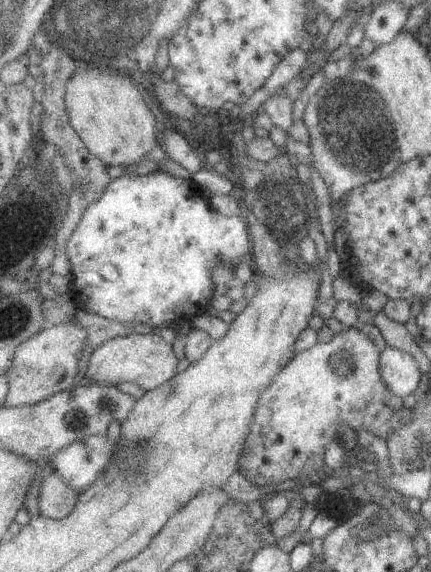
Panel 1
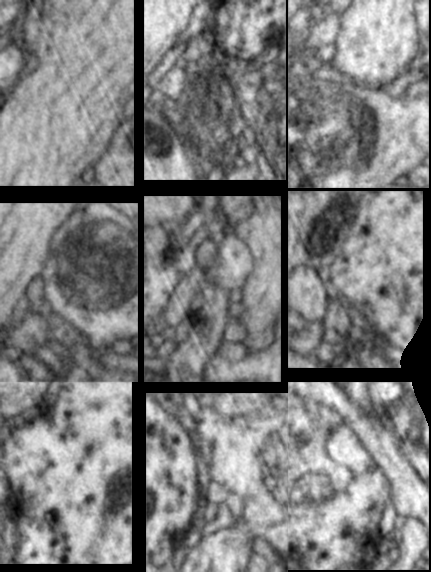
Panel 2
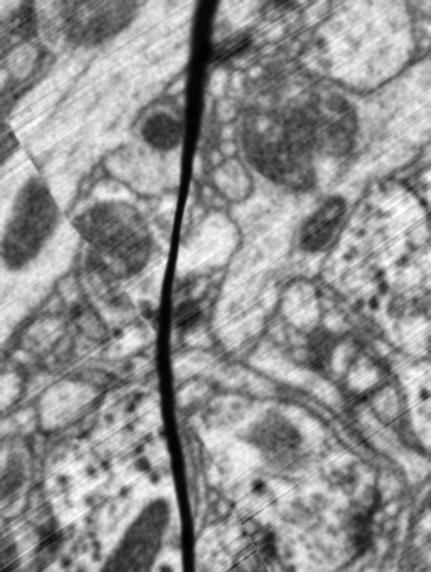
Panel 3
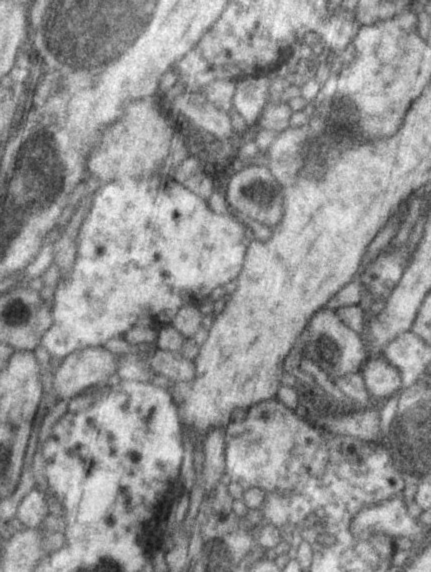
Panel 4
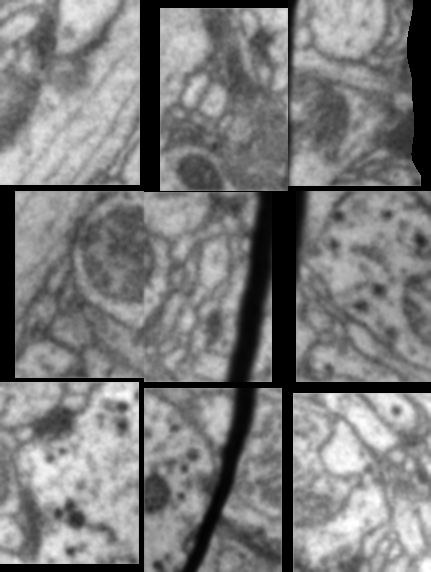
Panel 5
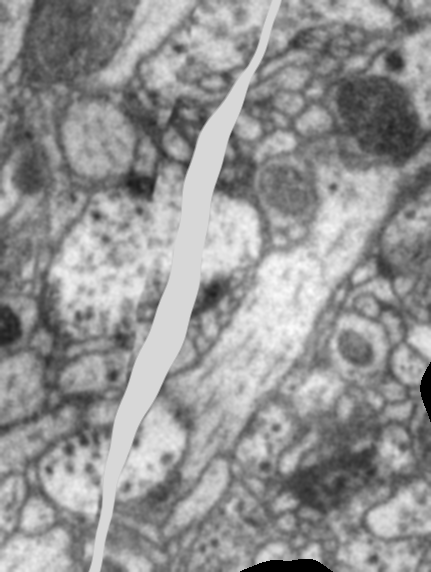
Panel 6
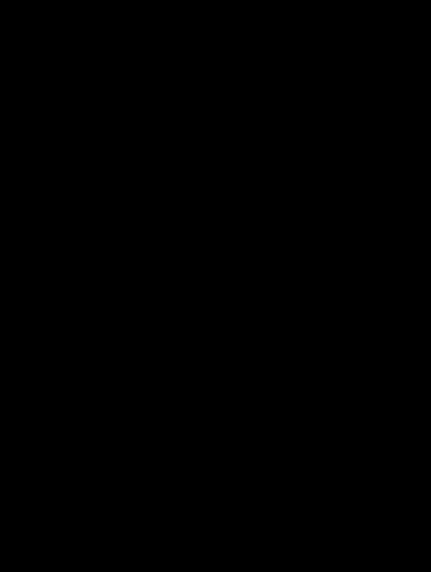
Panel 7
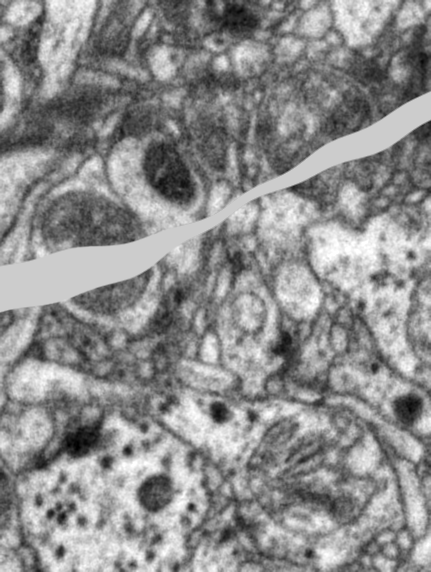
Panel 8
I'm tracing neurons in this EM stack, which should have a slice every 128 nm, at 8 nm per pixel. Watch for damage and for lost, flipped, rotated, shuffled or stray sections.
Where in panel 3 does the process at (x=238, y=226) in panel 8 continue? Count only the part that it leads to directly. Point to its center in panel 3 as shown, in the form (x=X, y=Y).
(x=233, y=180)

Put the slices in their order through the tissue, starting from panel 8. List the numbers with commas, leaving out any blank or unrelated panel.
8, 5, 2, 3, 4, 6, 1

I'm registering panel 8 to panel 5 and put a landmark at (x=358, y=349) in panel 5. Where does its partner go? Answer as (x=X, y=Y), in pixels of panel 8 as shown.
(x=372, y=364)

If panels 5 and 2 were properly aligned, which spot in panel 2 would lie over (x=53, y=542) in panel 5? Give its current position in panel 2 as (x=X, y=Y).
(x=27, y=537)

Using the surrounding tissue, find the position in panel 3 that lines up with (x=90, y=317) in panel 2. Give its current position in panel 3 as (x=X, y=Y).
(x=119, y=319)

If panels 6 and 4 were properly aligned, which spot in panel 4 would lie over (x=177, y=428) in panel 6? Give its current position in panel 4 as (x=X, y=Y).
(x=163, y=439)

